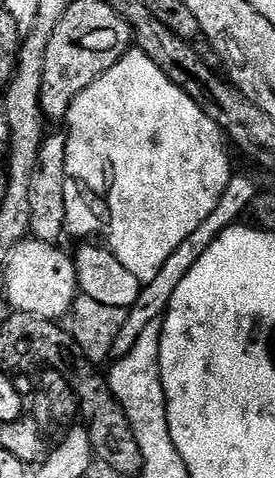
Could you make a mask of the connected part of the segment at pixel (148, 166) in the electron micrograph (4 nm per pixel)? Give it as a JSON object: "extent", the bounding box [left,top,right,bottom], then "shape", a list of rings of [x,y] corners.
{"extent":[63,50,234,285],"shape":[[[129,50],[128,53],[118,61],[109,72],[103,72],[97,80],[70,106],[66,117],[66,162],[64,163],[64,186],[63,196],[66,198],[66,216],[64,218],[65,231],[73,232],[80,238],[96,238],[96,235],[105,236],[107,247],[134,274],[134,278],[140,280],[141,285],[148,285],[154,278],[167,259],[170,258],[178,246],[182,245],[188,235],[210,216],[211,212],[218,206],[227,184],[232,180],[234,169],[228,161],[228,152],[224,149],[226,137],[218,125],[213,122],[204,111],[201,110],[199,102],[190,94],[182,91],[173,80],[163,72],[145,52]]]}

